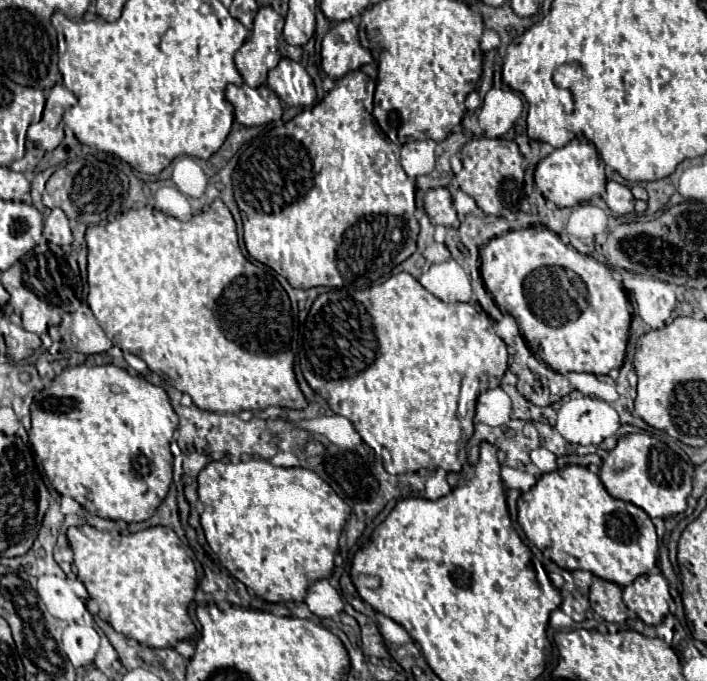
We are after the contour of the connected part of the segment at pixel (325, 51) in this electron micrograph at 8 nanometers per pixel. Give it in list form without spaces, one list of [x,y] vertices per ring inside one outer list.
[[[340,21],[330,27],[322,39],[322,71],[330,79],[340,79],[348,71],[372,63],[372,55],[358,41],[358,29],[352,21]]]

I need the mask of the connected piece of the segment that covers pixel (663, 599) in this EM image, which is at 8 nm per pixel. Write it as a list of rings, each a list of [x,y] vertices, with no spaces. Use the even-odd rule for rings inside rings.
[[[640,575],[634,583],[624,587],[624,603],[644,623],[658,625],[668,615],[670,589],[662,575]]]

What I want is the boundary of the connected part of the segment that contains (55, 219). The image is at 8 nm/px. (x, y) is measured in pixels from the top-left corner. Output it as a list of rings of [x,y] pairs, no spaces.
[[[52,209],[46,215],[42,235],[46,237],[48,243],[54,243],[54,245],[70,245],[72,243],[70,225],[68,225],[68,219],[62,209]]]

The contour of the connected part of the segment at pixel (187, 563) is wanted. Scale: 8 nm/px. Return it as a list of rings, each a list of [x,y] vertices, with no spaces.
[[[80,525],[70,527],[66,535],[74,551],[74,565],[80,571],[80,581],[86,585],[90,597],[100,605],[100,619],[108,621],[124,637],[136,639],[148,647],[174,647],[178,641],[194,637],[196,627],[188,615],[188,605],[194,599],[194,591],[204,569],[194,551],[188,545],[182,545],[172,529],[150,527],[132,535],[120,535],[118,531],[108,533],[90,525]]]

